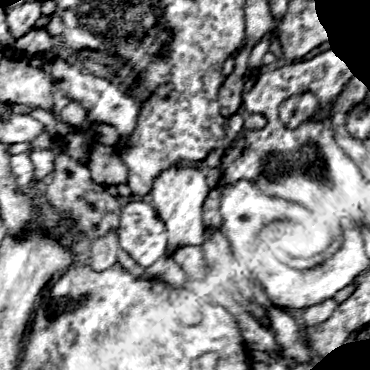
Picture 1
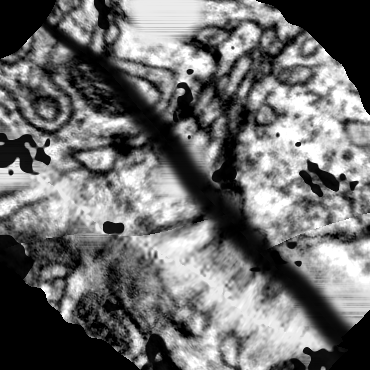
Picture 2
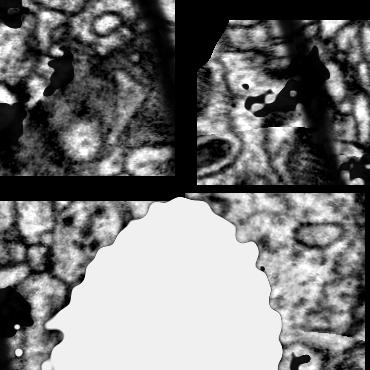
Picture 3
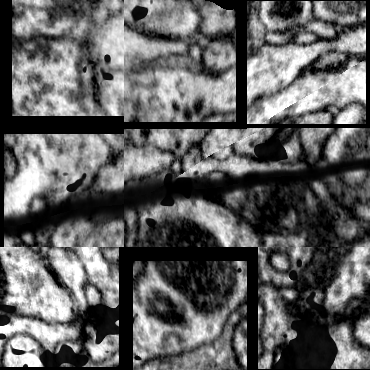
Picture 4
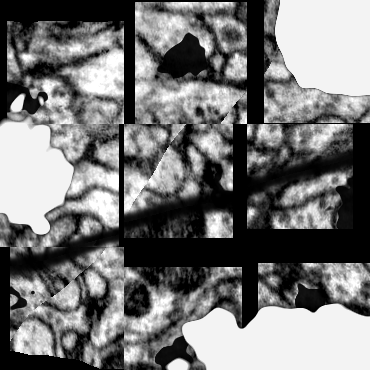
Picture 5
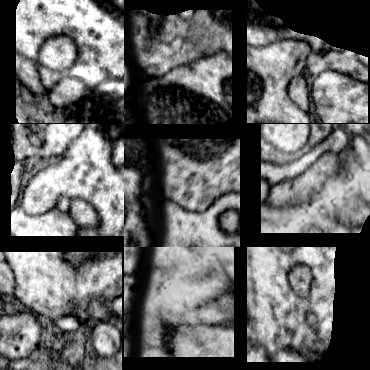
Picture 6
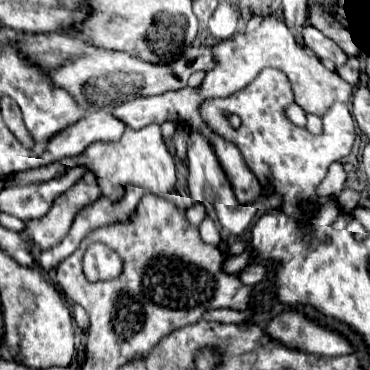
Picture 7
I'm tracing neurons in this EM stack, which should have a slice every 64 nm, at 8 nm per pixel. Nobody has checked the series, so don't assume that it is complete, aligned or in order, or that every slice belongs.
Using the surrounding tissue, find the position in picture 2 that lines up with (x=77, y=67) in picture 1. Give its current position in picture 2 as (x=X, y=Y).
(x=166, y=322)

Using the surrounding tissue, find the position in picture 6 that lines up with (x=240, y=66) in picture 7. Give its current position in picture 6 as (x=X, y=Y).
(x=101, y=291)

